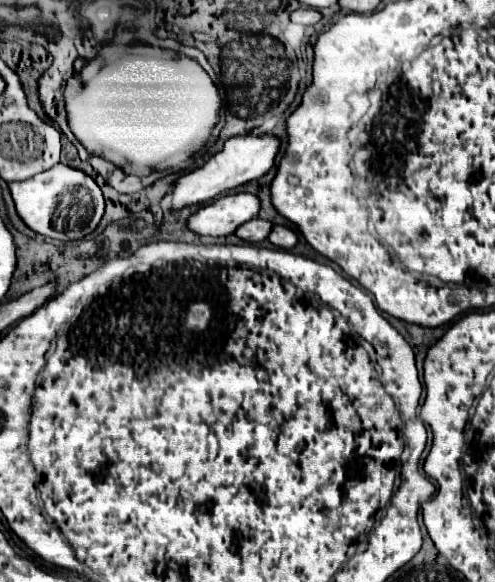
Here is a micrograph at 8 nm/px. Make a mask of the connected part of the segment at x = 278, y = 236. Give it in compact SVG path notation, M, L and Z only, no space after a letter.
M272 226L272 232L268 234L268 240L270 240L276 248L284 248L284 250L294 248L296 242L298 242L296 234L294 234L290 228L286 228L286 226Z

